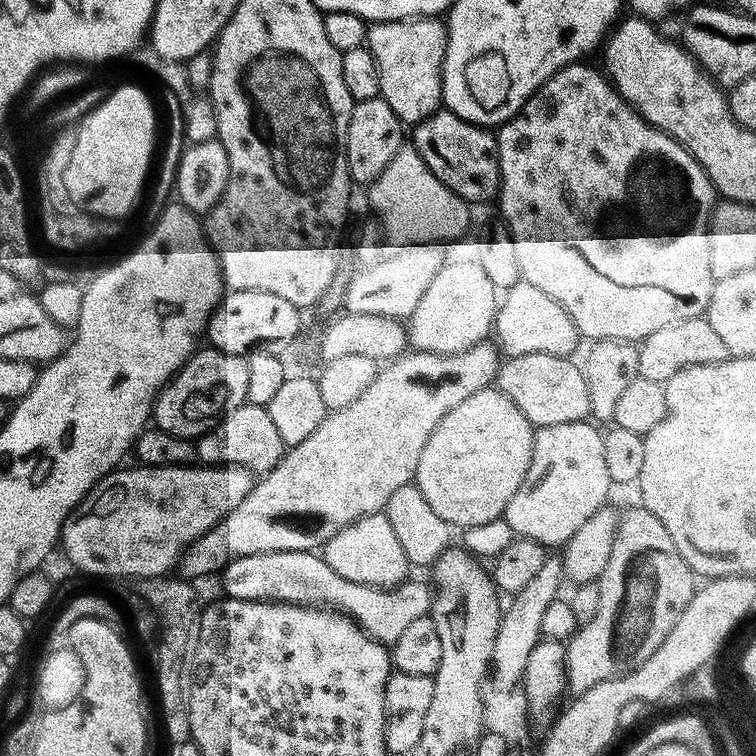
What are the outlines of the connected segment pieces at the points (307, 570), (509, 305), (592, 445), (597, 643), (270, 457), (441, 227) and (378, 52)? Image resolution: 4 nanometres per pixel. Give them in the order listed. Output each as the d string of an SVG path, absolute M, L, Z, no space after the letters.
M304 551L261 552L235 557L221 573L220 579L227 599L301 604L341 611L352 617L368 636L385 646L397 645L414 622L427 619L432 613L435 598L435 591L428 582L406 580L391 589L352 583L334 571L324 557Z
M521 280L507 289L505 296L499 305L495 323L496 338L498 336L497 341L505 357L540 353L571 359L578 354L576 352L582 346L582 341L574 321L550 294Z
M591 420L537 428L534 458L530 462L526 482L522 482L518 494L514 494L514 502L510 502L503 519L508 520L517 537L540 543L547 550L560 550L564 536L575 534L613 492L610 466L606 466L606 436Z
M643 515L631 517L614 558L599 577L599 611L563 639L564 695L573 701L596 689L602 682L614 682L639 673L663 649L701 590L701 577L690 558L682 554L678 542L674 542L674 534L665 532L658 518Z
M246 403L234 410L195 445L199 463L210 468L244 468L253 474L273 472L286 455L286 436L279 432L269 409Z
M404 146L386 166L385 172L371 185L372 204L380 215L379 223L385 237L401 242L445 242L444 240L456 240L468 232L472 224L472 216L468 213L470 204L462 197L456 196L442 182L434 176L430 166L423 161L419 153L412 146Z
M440 18L399 20L393 24L374 24L368 30L371 48L380 73L380 95L404 126L417 126L441 111L444 103L444 59L448 49L448 25Z

